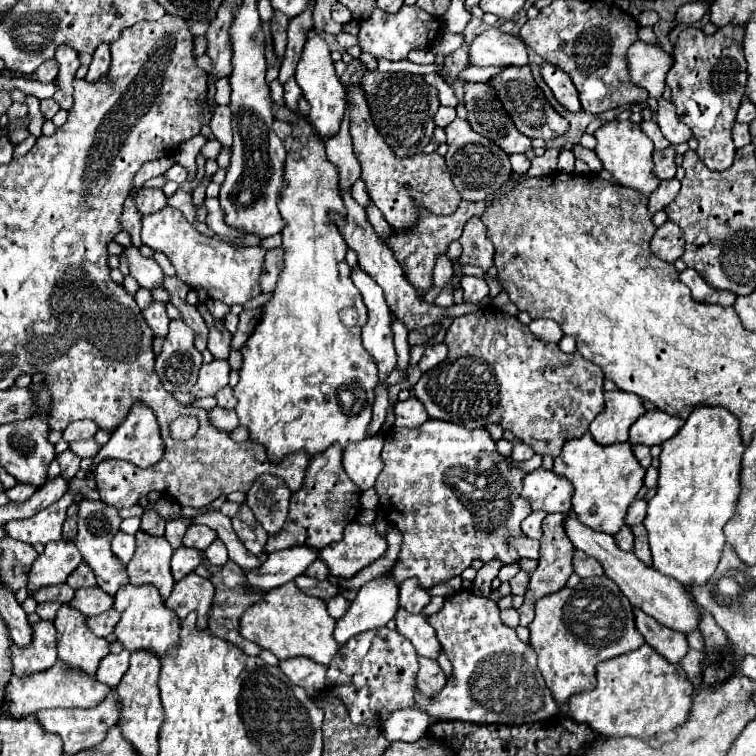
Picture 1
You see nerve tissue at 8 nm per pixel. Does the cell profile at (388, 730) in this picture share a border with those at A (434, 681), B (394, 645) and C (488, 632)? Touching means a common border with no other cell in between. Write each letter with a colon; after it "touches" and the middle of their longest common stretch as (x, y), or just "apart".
A: apart
B: touches (392, 711)
C: touches (423, 712)

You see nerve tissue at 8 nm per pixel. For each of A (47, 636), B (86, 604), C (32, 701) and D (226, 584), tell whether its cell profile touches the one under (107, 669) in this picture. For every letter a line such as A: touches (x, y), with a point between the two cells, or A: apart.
A: apart
B: apart
C: touches (102, 682)
D: apart

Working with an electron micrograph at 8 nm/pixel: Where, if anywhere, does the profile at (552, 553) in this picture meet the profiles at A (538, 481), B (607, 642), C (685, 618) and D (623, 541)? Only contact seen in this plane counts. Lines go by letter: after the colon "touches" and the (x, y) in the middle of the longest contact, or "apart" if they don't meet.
A: touches (556, 512)
B: touches (541, 597)
C: touches (566, 533)
D: apart

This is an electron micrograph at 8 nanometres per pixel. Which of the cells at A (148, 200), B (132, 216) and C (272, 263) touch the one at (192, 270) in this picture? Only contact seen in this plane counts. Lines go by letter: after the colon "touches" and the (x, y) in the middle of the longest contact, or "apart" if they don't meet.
A: touches (155, 211)
B: touches (140, 230)
C: touches (262, 272)

